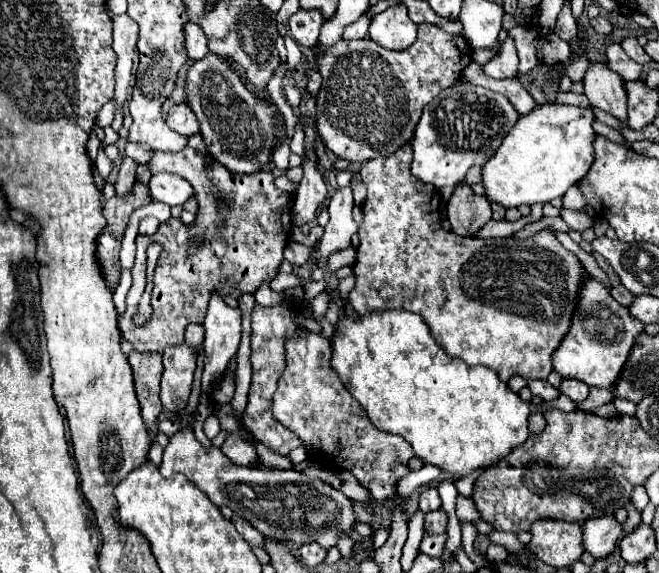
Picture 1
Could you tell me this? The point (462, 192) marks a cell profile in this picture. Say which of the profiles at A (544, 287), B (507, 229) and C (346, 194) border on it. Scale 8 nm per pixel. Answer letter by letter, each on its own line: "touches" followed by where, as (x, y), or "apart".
A: touches (459, 234)
B: touches (482, 227)
C: apart

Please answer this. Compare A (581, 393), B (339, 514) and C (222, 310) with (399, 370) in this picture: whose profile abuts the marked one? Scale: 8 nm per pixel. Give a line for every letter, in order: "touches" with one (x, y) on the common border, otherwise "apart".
A: touches (568, 397)
B: apart
C: apart

